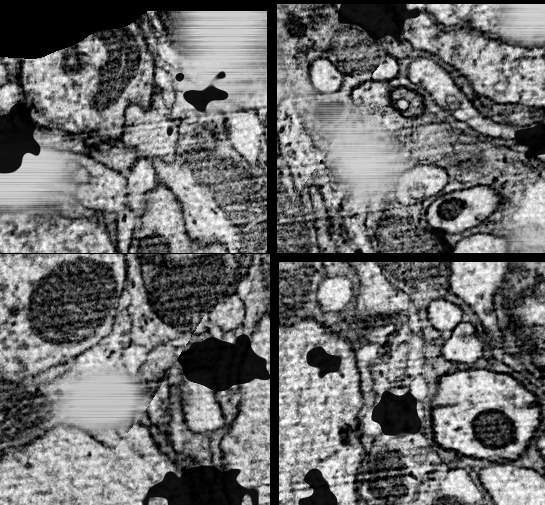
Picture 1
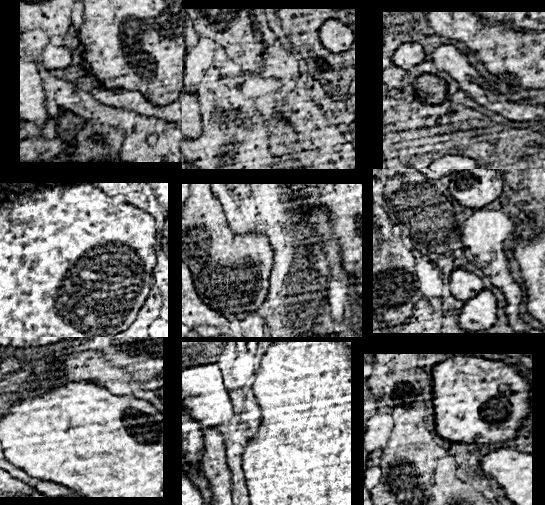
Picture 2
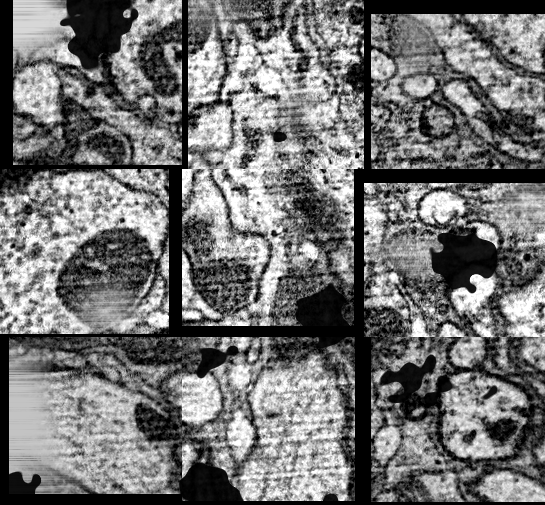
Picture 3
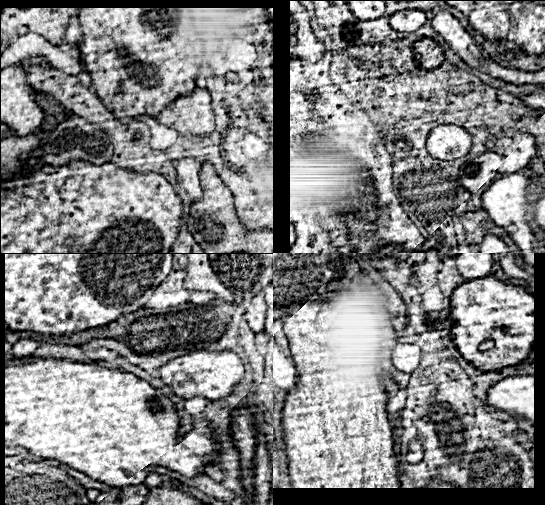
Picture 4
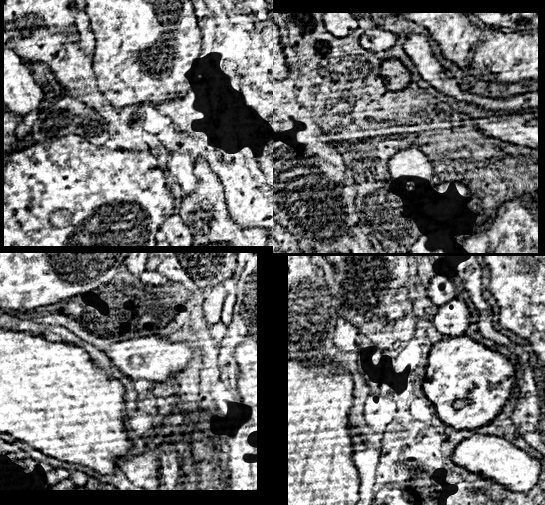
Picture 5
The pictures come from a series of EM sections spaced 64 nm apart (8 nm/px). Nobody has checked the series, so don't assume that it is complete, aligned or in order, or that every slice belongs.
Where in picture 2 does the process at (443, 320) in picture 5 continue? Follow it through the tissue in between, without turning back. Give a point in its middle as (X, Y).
(479, 314)

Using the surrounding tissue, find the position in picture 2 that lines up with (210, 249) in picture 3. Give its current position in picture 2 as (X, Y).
(213, 262)

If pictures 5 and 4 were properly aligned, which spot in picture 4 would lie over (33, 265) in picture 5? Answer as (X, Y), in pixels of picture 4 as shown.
(71, 291)

